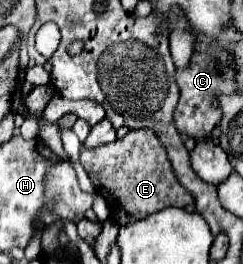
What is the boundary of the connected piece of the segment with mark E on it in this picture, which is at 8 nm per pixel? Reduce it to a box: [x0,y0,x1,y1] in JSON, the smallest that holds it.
[81,129,193,225]

